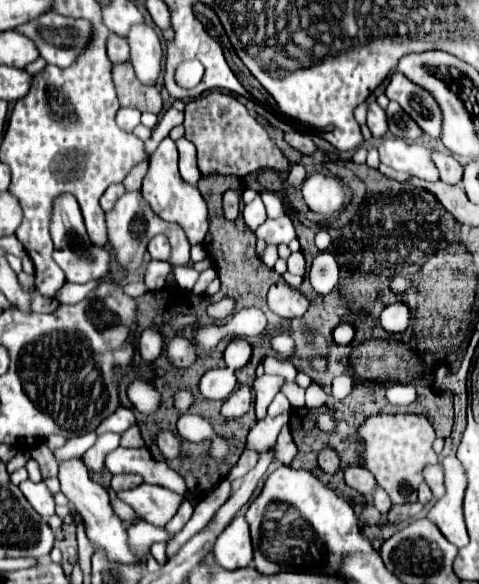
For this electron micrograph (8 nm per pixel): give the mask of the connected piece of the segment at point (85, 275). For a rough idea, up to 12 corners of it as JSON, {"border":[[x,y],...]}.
{"border":[[71,194],[55,200],[53,260],[67,282],[111,270],[111,246],[91,242]]}

